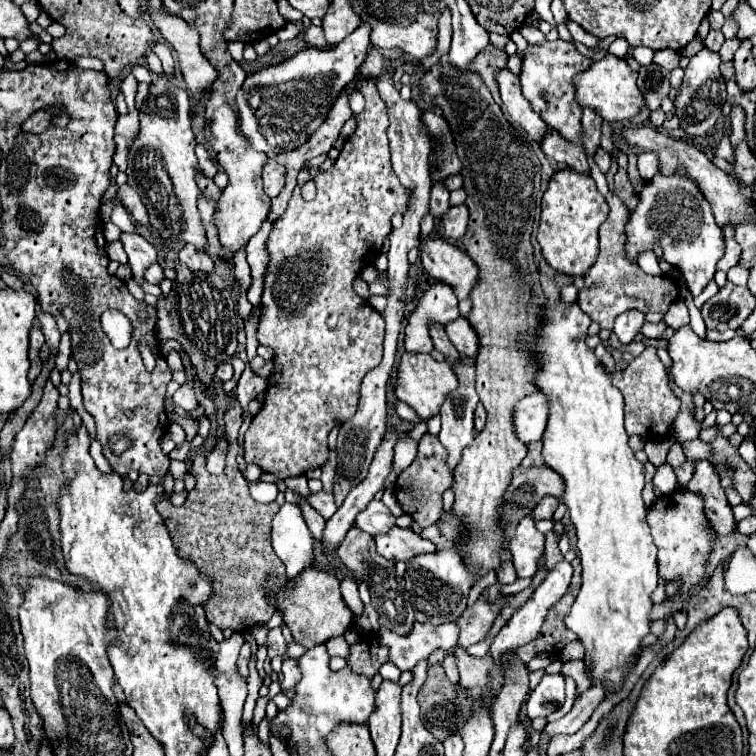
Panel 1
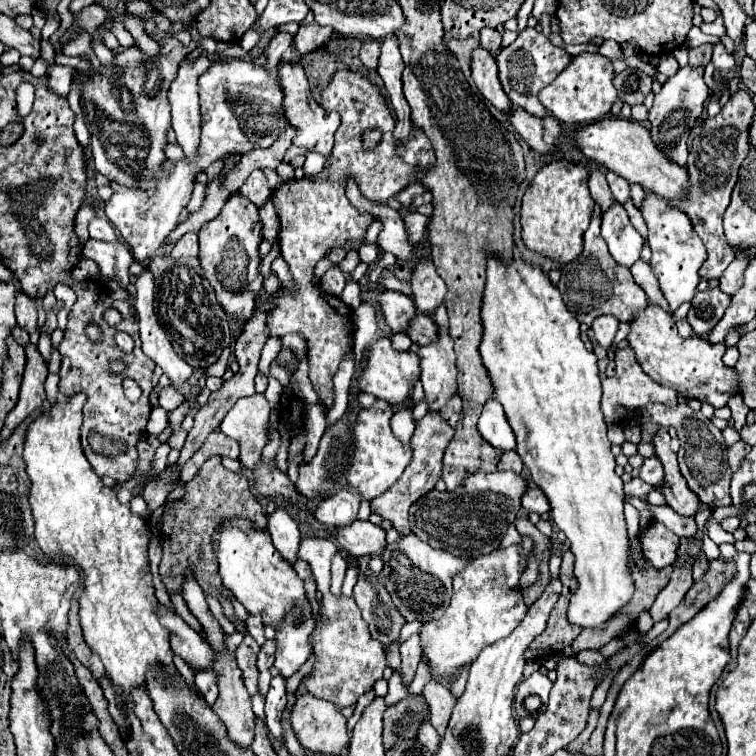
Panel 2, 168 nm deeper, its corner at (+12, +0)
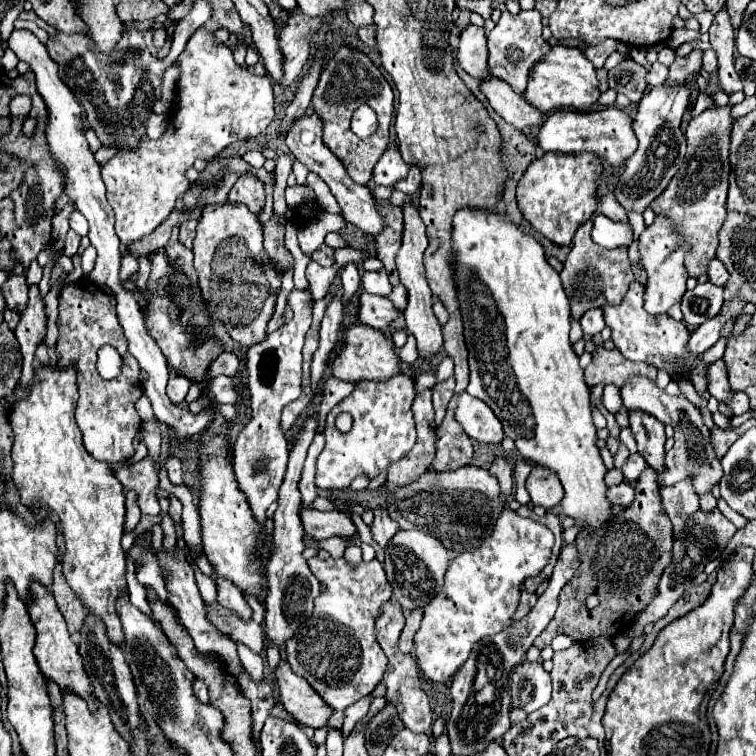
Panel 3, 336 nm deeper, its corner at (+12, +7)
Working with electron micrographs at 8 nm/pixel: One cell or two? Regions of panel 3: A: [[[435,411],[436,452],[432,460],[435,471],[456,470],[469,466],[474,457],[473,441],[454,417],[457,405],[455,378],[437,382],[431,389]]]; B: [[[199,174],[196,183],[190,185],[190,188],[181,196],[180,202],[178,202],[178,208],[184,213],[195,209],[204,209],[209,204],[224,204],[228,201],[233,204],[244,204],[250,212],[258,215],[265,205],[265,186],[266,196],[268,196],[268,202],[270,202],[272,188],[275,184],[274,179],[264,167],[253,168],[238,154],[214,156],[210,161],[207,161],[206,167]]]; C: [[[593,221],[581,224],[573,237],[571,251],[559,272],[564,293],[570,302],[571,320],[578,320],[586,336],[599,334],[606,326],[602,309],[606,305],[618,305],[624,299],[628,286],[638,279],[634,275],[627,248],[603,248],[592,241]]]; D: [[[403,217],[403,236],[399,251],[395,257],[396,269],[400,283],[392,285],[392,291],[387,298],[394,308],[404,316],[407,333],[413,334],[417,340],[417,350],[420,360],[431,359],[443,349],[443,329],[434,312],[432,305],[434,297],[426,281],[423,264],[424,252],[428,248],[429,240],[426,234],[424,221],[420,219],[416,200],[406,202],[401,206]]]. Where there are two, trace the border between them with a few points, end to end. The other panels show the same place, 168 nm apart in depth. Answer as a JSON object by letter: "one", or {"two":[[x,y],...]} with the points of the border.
{"A":{"two":[[455,398],[448,403],[445,415],[437,429]]},"B":{"two":[[264,186],[253,173],[245,172],[231,186],[226,196],[227,200]]},"C":{"two":[[601,309],[599,307],[591,307],[579,320]]},"D":{"two":[[400,283],[407,291],[407,304],[403,313]]}}

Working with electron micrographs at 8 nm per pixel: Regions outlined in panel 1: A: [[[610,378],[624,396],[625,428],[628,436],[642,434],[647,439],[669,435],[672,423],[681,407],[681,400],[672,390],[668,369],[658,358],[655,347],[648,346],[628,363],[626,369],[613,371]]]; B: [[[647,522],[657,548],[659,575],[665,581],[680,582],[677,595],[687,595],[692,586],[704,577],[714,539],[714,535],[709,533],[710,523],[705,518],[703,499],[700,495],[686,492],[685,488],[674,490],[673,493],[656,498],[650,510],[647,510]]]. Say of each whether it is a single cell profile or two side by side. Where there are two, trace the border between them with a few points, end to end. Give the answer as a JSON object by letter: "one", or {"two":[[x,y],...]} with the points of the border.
{"A":"one","B":"one"}

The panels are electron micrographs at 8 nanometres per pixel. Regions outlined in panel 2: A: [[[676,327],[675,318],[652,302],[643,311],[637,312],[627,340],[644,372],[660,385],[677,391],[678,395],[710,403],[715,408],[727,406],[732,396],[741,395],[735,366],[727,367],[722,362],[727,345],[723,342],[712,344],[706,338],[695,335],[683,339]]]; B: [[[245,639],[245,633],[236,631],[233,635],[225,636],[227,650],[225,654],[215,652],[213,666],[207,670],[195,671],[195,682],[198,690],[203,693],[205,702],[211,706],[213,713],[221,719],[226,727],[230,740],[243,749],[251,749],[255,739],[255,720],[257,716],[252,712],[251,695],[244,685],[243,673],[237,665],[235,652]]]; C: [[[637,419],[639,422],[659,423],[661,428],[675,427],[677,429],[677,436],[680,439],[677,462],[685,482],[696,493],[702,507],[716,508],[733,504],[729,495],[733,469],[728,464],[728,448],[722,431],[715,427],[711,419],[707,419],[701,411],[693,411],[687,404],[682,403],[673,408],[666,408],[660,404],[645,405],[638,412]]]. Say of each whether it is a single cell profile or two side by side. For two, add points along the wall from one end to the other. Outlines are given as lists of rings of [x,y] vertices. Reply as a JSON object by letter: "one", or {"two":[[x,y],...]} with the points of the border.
{"A":"one","B":{"two":[[213,666],[218,675],[218,694],[215,701],[210,705]]},"C":"one"}

